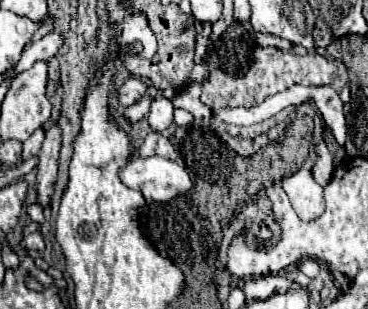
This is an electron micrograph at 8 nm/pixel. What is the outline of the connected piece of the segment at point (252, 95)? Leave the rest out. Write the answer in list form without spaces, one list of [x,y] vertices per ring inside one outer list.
[[[254,47],[252,51],[252,65],[248,71],[236,79],[228,73],[214,71],[202,85],[202,103],[210,107],[214,115],[218,115],[220,109],[226,107],[256,107],[270,95],[276,95],[296,83],[302,85],[327,85],[338,75],[338,67],[334,59],[326,59],[318,53],[306,53],[306,55],[294,55],[294,53],[282,53],[276,47]]]

